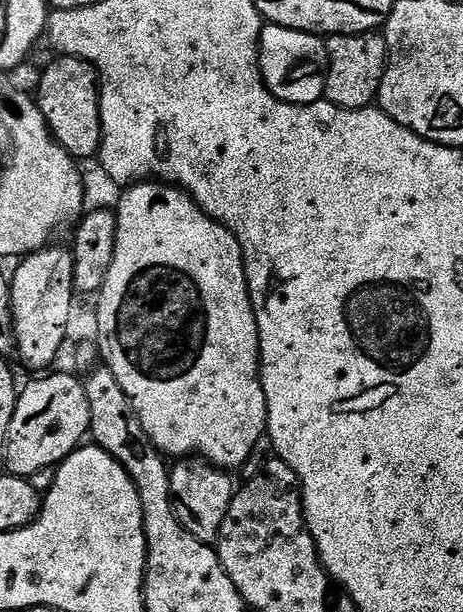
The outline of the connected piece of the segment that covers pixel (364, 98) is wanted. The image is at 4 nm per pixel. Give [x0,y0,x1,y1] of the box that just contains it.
[325,34,388,111]

